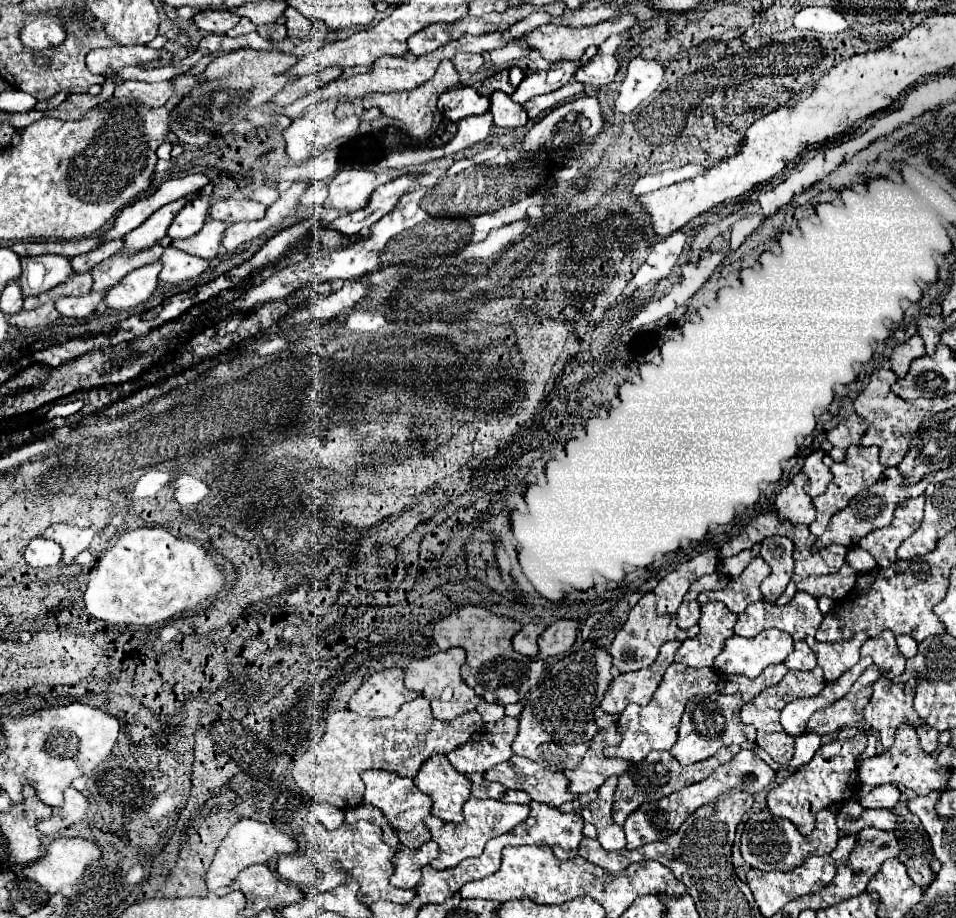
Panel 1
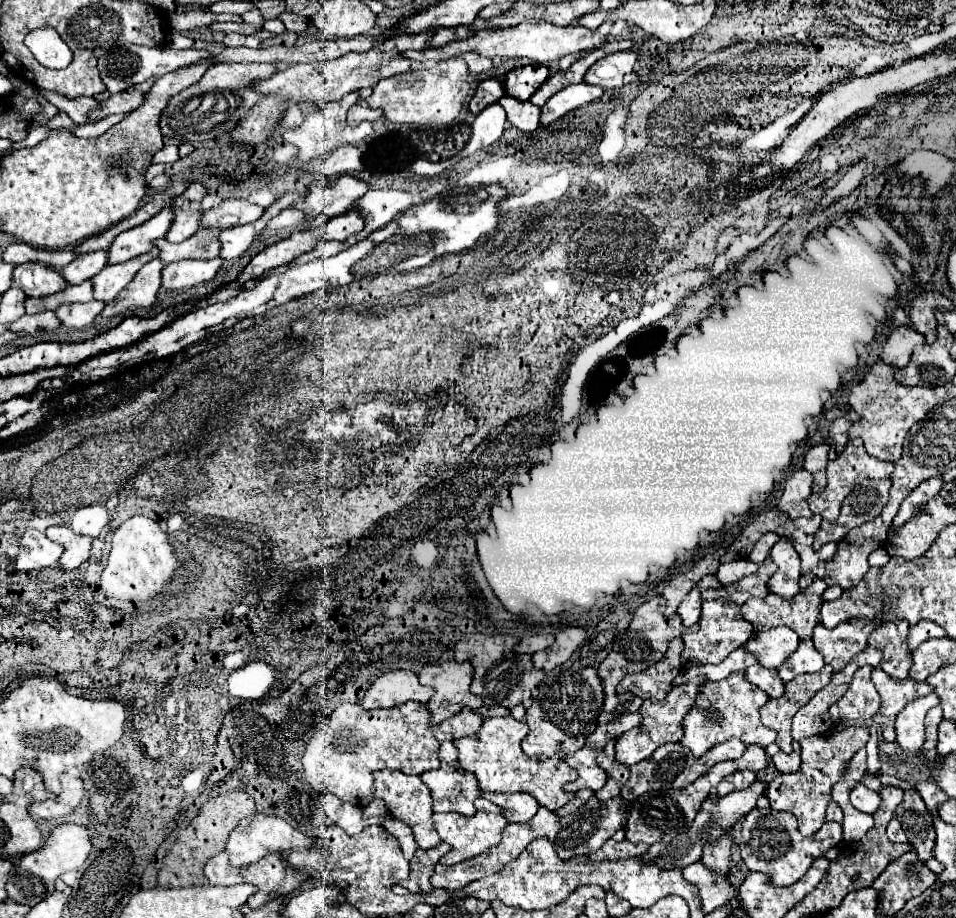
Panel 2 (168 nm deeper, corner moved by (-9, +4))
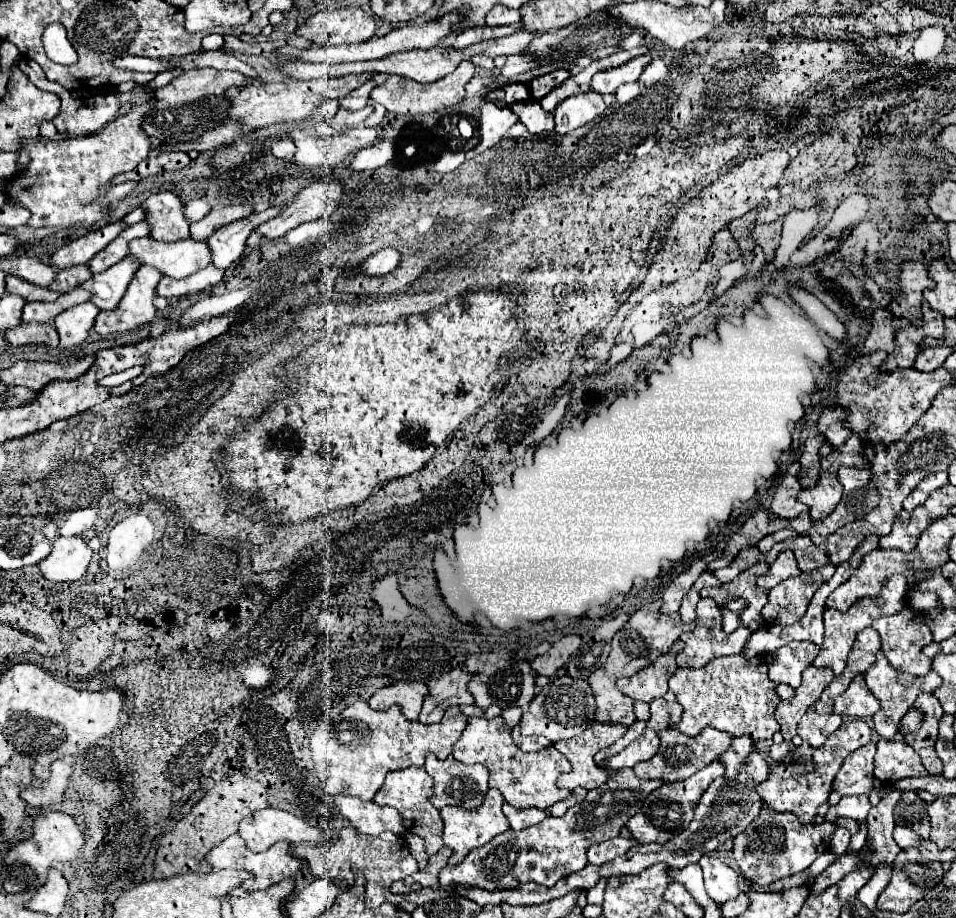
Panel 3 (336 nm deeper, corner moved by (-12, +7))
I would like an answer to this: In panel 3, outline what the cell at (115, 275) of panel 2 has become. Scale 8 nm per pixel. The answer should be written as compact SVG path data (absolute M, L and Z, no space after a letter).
M126 256L112 268L94 274L92 280L86 280L82 288L88 288L92 292L92 302L100 310L112 310L122 300L128 284L132 282L132 276L140 268L140 262L134 260L134 256Z

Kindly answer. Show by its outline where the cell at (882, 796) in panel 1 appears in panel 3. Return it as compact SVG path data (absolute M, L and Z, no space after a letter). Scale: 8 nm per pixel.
M866 794L842 796L838 806L834 806L834 808L830 808L826 812L826 820L834 822L838 816L844 816L844 818L852 818L852 820L864 822L866 816L868 816L868 810L870 810L870 800L868 800Z

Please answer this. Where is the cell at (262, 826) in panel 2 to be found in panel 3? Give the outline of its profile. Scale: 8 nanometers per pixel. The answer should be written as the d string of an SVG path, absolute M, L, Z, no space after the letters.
M264 808L246 816L240 822L238 834L252 852L264 852L280 840L288 844L322 840L318 828L312 828L302 818L276 808Z

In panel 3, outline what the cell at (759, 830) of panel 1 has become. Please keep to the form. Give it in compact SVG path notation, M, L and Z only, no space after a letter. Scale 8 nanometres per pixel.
M764 806L756 820L734 838L734 858L746 878L756 882L758 886L768 886L780 878L798 874L806 870L824 850L830 848L830 838L836 832L836 824L800 824L790 812L774 812Z

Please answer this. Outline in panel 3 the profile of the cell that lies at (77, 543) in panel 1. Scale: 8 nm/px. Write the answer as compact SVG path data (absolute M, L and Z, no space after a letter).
M46 524L42 532L52 540L50 556L38 564L44 578L52 582L80 580L86 574L88 562L92 558L92 548L88 542L82 538L58 536L56 524Z

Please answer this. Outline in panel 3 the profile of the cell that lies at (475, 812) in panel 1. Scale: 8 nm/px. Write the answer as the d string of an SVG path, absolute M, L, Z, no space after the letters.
M490 788L484 796L484 804L476 810L464 810L464 808L456 808L456 806L446 806L444 810L440 810L442 820L444 820L444 844L448 848L452 848L452 856L450 856L448 864L460 864L470 854L470 850L488 844L494 836L498 836L510 828L506 816L502 814L502 802L504 802L504 798L500 796L500 792L496 792L496 788Z

